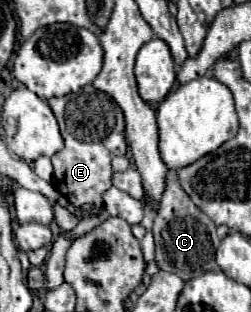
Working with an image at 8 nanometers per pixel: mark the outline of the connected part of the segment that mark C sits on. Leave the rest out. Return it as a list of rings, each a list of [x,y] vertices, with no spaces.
[[[169,169],[165,177],[165,191],[161,195],[157,217],[153,221],[153,237],[155,237],[155,261],[159,269],[177,273],[183,281],[189,281],[193,277],[217,269],[215,263],[215,251],[219,247],[217,227],[181,189],[175,169]]]

